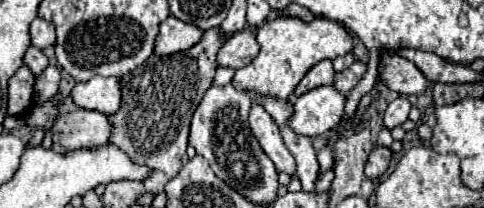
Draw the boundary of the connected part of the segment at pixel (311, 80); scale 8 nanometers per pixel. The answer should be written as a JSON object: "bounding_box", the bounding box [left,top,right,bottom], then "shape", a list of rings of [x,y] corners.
{"bounding_box":[295,59,333,97],"shape":[[[329,59],[319,61],[315,67],[309,69],[309,73],[299,81],[299,85],[295,87],[295,97],[301,97],[303,93],[321,87],[321,85],[331,85],[333,83],[333,63]]]}

